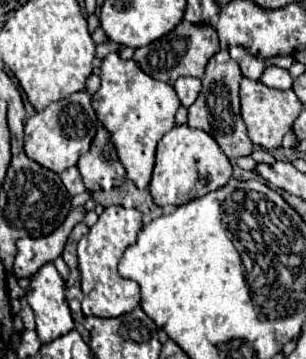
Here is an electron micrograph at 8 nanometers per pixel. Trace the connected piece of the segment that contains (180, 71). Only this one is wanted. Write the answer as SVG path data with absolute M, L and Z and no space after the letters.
M182 20L172 32L168 32L168 36L152 42L152 46L144 46L144 48L136 48L132 60L152 78L166 82L166 84L174 84L180 76L194 76L194 78L202 78L208 60L220 50L218 46L218 36L214 32L214 28L210 24L206 26L196 26L190 24L186 20Z

